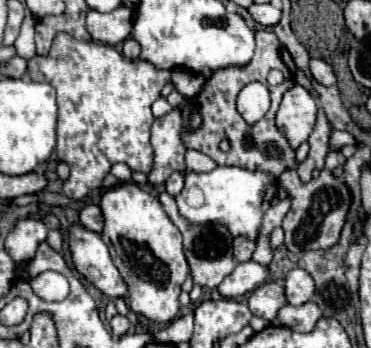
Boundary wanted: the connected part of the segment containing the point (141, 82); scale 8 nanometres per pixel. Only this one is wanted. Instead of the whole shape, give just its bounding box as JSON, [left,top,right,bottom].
[28,32,170,200]

